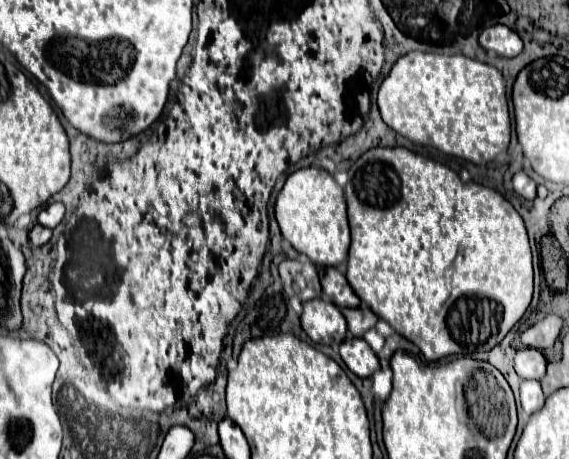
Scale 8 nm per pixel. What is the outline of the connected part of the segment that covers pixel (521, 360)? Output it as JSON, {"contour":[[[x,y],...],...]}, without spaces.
{"contour":[[[523,348],[515,356],[515,370],[521,378],[533,378],[541,380],[547,372],[547,358],[541,350],[535,348]]]}

